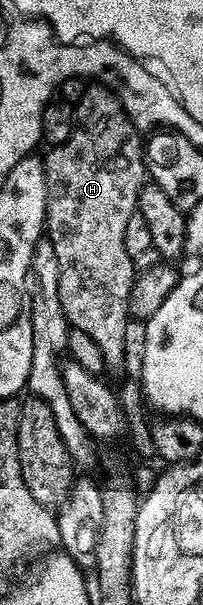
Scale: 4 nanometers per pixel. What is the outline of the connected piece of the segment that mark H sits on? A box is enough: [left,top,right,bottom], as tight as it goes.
[42,83,146,367]

